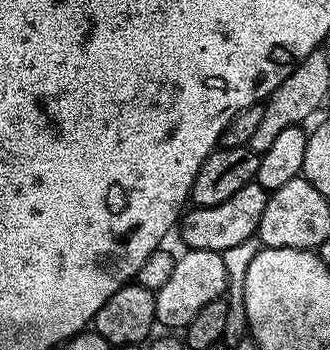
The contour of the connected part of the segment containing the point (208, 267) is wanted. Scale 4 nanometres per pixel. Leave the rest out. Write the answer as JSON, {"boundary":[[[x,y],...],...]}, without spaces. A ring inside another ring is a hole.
{"boundary":[[[212,250],[183,251],[183,256],[170,268],[166,281],[154,292],[154,319],[166,330],[182,330],[208,306],[208,302],[221,300],[227,295],[226,271],[221,252]],[[178,328],[178,329],[174,329]]]}

